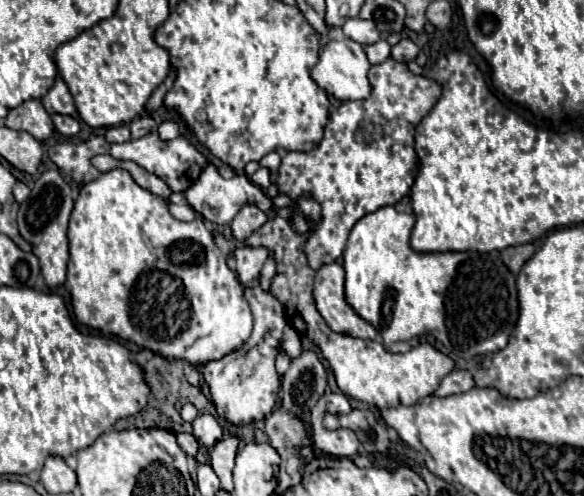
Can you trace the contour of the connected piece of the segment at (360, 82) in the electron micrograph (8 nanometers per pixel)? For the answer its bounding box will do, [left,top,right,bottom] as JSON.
[310,38,370,102]

